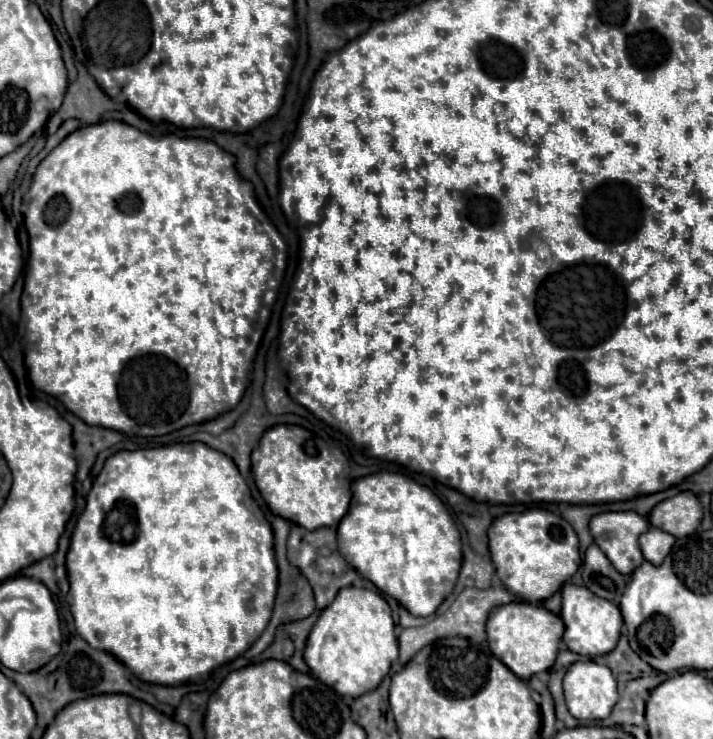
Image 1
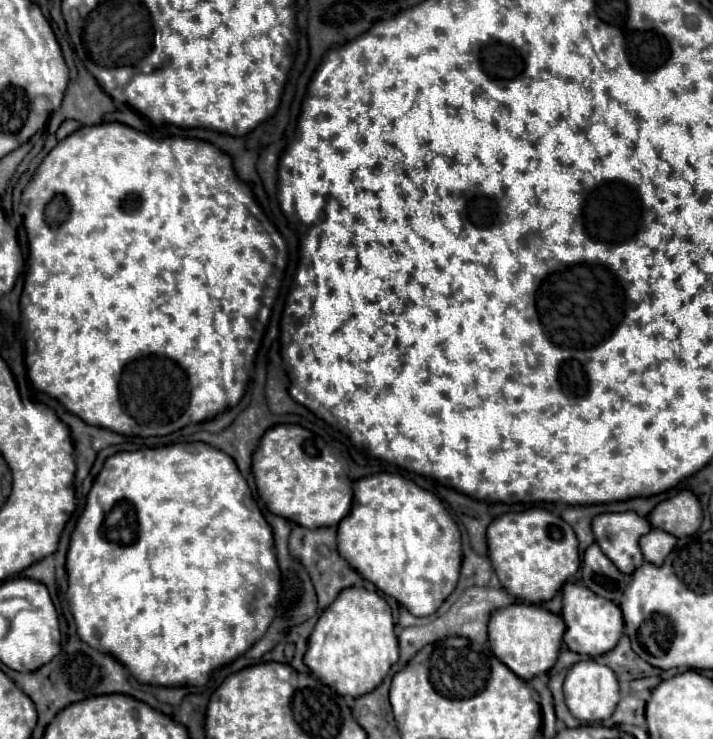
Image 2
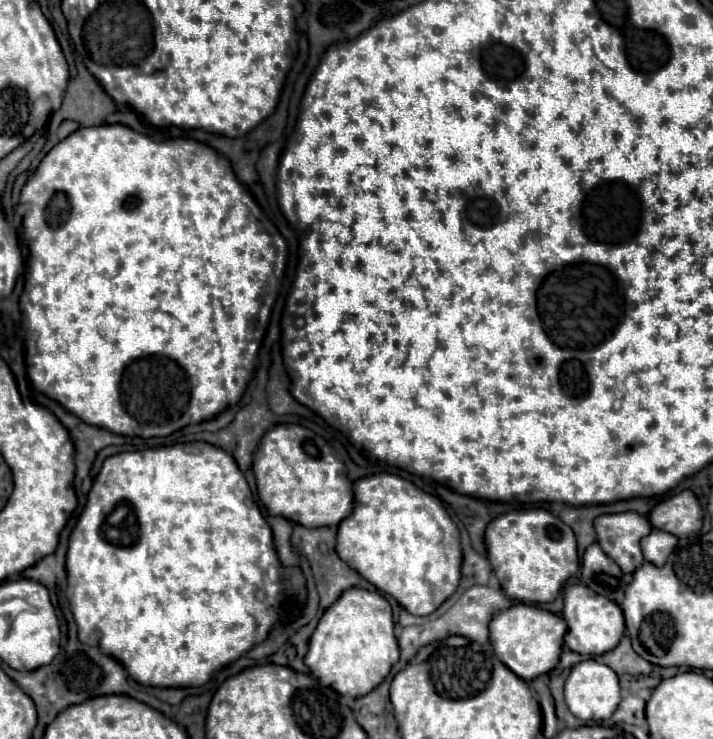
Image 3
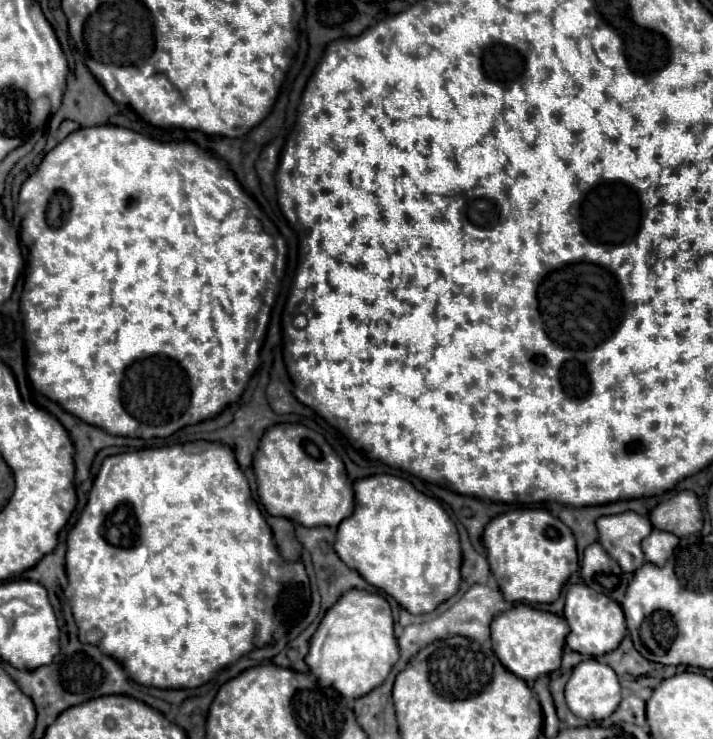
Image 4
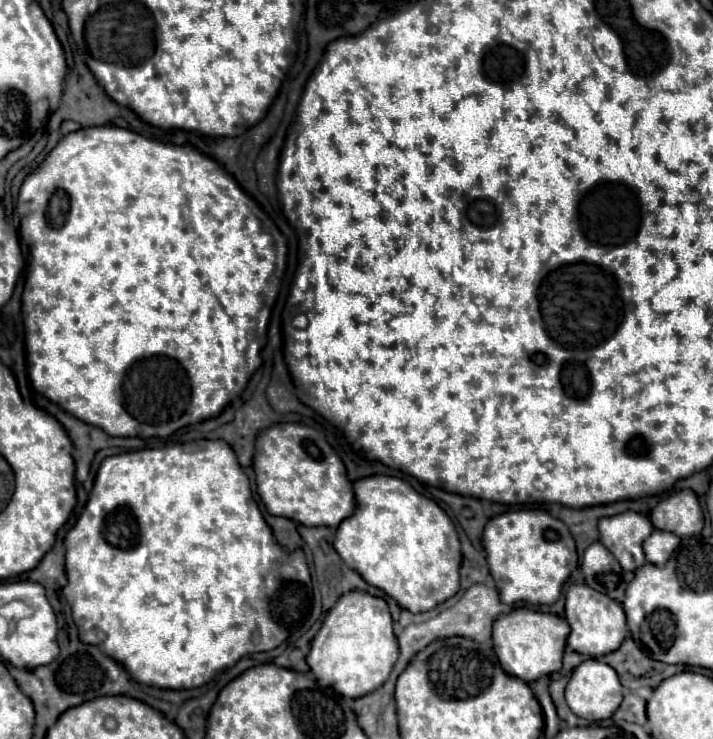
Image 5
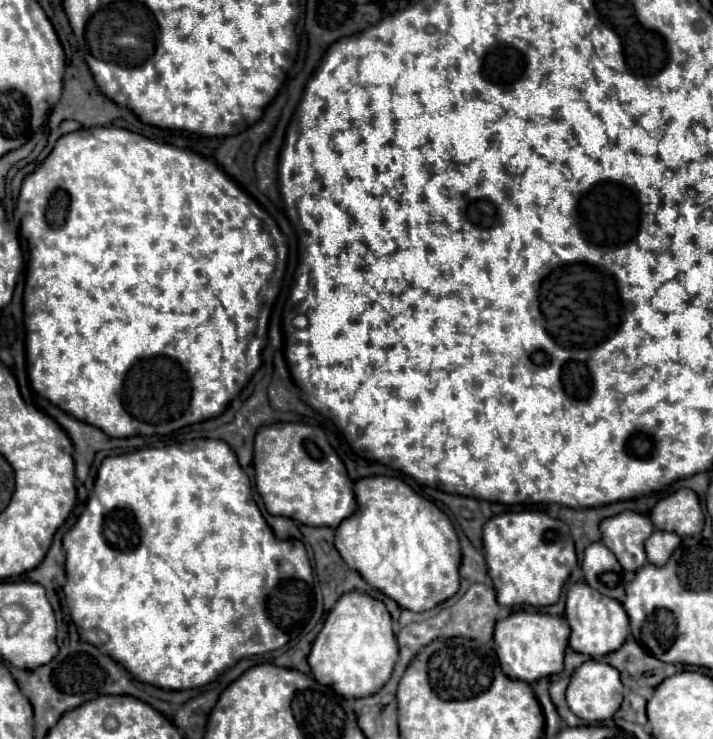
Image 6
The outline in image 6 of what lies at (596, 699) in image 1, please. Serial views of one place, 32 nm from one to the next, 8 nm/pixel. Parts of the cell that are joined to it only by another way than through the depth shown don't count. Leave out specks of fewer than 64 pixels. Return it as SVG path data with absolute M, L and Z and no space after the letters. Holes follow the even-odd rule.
M588 660L580 668L576 668L566 690L566 700L568 700L570 710L578 718L588 720L588 722L600 722L600 720L612 718L614 712L622 704L622 696L624 696L624 686L620 682L620 672L612 668L610 664L596 662L596 660Z

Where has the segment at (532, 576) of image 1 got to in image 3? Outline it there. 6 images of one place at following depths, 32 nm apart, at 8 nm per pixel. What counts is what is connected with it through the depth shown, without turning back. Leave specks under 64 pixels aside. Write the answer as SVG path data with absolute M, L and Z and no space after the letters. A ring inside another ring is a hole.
M542 508L496 516L486 528L484 542L490 566L510 600L520 600L526 604L554 602L564 582L580 566L572 528Z

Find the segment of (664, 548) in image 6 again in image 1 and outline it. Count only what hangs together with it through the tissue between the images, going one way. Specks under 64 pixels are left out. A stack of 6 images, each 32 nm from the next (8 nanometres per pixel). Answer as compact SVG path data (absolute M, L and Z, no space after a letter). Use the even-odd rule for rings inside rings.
M650 528L644 536L640 536L640 548L642 548L644 558L656 566L662 564L666 554L672 550L674 542L676 538L660 528Z

